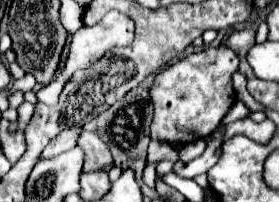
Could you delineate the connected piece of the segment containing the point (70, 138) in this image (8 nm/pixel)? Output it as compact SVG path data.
M68 128L64 132L60 132L42 152L42 158L56 158L58 154L70 150L76 146L76 136L78 136L80 128Z

